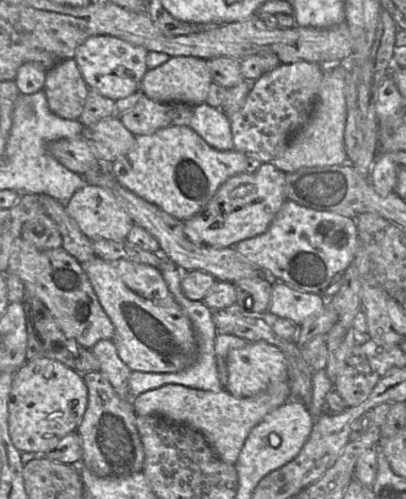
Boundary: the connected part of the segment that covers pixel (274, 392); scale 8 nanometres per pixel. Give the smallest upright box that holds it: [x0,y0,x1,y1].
[132,381,291,465]

